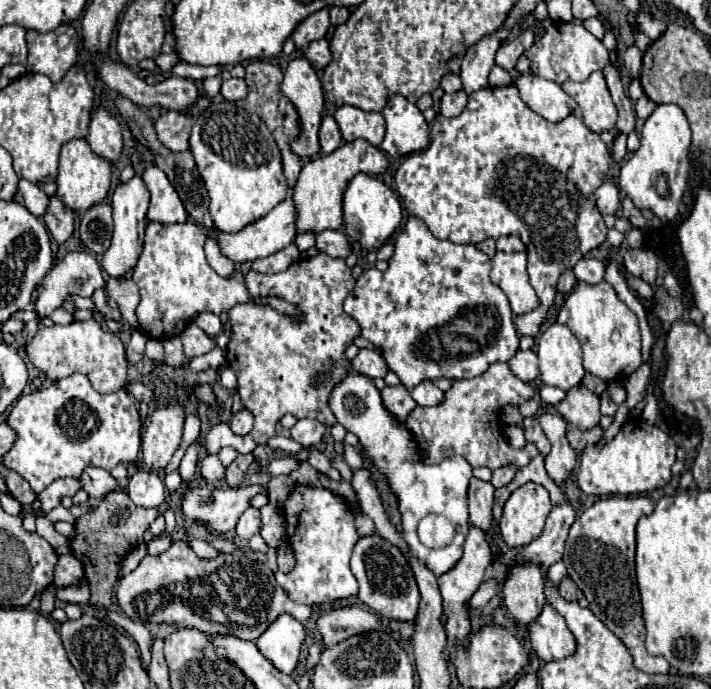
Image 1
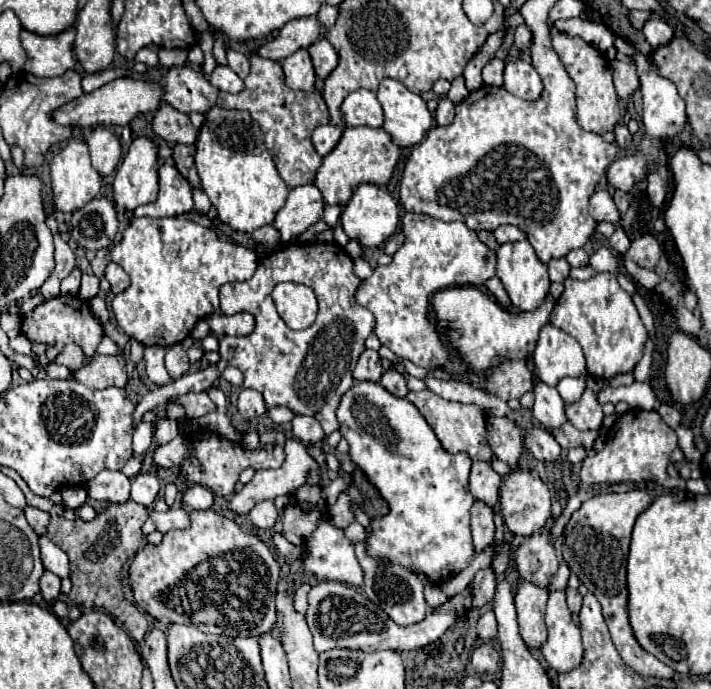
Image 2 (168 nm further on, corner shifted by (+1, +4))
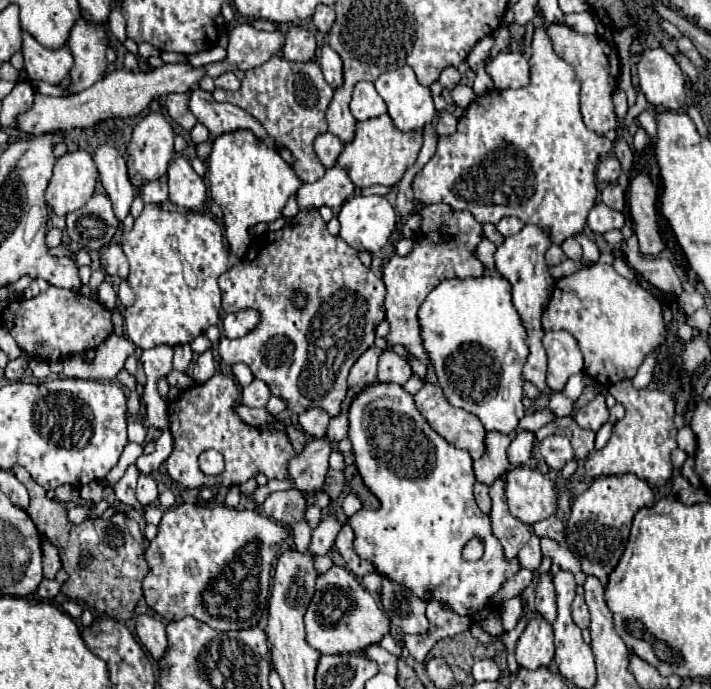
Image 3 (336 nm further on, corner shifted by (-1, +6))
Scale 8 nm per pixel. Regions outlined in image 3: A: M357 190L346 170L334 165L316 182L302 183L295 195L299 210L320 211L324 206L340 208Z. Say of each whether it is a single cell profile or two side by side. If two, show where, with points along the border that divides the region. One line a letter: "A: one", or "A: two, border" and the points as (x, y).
A: one

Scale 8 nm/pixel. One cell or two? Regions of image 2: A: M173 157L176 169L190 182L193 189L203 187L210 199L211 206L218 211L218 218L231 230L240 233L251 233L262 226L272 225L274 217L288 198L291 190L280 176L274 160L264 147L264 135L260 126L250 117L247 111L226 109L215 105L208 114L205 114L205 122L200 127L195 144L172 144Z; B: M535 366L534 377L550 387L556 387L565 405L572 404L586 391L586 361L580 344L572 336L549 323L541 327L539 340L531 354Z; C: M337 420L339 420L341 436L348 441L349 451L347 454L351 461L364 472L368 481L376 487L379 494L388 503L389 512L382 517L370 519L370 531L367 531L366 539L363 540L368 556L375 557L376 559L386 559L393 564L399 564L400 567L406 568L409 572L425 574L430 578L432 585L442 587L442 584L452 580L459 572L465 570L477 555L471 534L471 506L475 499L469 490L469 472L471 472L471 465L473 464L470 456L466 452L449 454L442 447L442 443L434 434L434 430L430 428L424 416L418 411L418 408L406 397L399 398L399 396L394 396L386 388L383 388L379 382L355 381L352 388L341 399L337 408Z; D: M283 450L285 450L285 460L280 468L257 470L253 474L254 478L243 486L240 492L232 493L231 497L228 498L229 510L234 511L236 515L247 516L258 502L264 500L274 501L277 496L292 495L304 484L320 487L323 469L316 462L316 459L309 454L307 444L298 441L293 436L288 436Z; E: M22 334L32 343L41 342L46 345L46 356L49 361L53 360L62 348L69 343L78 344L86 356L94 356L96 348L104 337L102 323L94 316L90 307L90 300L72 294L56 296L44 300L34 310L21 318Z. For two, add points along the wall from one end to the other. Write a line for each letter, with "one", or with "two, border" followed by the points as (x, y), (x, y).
A: two, border (195, 144), (194, 163), (201, 186)
B: two, border (586, 375), (564, 377), (556, 386)
C: one
D: one
E: one

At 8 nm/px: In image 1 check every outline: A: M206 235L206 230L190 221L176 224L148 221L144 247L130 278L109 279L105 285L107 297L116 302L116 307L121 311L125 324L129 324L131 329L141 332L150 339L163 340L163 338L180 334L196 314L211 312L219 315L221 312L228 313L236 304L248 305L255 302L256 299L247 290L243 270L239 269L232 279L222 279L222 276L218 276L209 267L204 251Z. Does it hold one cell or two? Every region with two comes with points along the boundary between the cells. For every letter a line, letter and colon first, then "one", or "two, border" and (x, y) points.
A: two, border (130, 277), (138, 287), (140, 296), (135, 315), (140, 327), (148, 336)

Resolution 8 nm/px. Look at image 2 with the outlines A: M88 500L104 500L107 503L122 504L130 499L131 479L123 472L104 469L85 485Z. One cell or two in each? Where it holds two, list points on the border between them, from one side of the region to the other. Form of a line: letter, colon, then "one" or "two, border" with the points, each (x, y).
A: one

